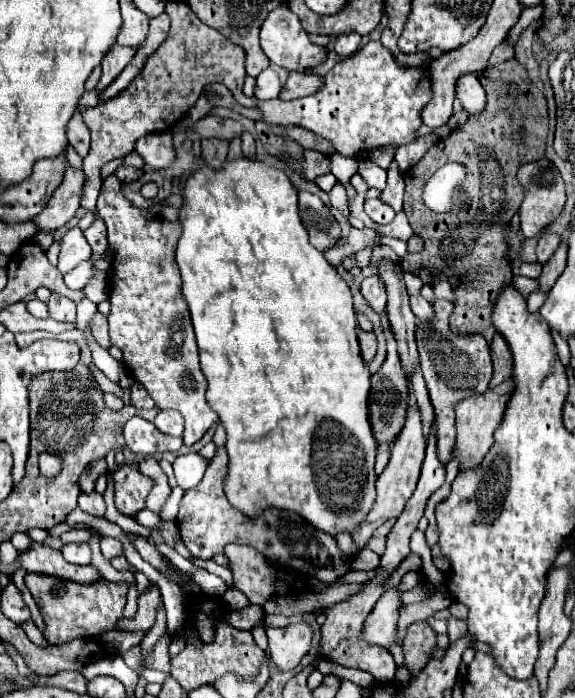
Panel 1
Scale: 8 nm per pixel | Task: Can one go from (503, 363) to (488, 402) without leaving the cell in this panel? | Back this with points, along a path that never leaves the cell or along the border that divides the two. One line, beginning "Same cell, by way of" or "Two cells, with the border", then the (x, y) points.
Two cells, with the border (488, 388), (495, 388), (496, 386), (501, 385), (501, 383), (504, 380), (512, 378)

